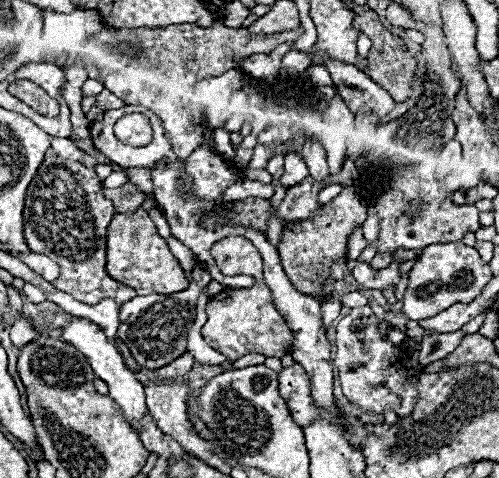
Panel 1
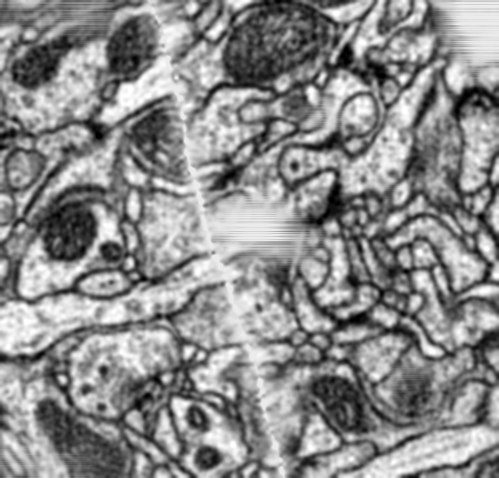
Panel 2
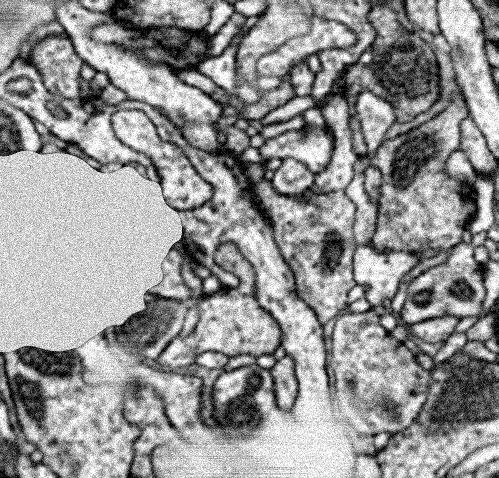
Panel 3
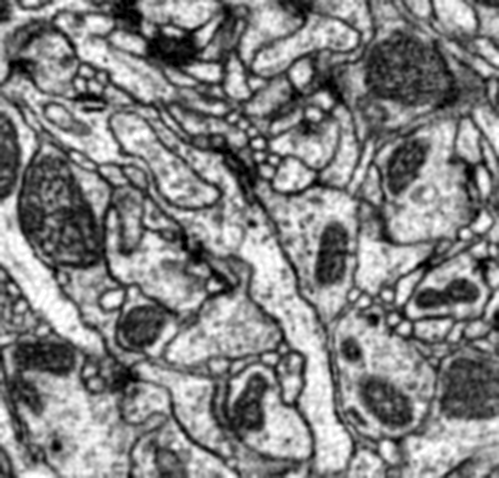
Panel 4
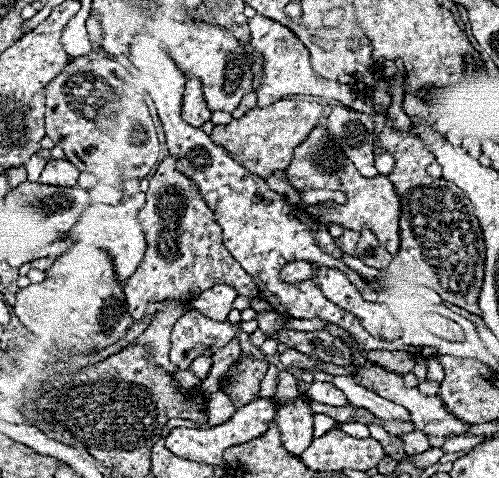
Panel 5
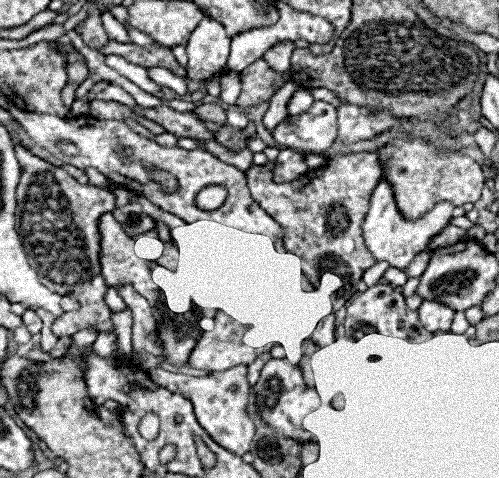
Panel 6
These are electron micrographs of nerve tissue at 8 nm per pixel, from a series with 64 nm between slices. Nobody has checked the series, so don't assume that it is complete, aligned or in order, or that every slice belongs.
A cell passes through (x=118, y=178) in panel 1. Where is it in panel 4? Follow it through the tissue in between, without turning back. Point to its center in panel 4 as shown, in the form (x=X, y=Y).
(x=113, y=175)

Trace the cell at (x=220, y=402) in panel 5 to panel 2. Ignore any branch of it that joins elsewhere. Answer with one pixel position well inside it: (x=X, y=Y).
(x=402, y=283)

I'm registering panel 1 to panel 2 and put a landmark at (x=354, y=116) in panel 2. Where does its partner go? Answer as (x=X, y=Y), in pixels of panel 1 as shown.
(x=138, y=135)

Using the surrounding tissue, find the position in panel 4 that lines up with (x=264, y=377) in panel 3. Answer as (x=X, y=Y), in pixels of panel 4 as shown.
(x=266, y=377)

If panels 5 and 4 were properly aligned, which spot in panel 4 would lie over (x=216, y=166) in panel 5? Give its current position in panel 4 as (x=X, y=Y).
(x=279, y=308)

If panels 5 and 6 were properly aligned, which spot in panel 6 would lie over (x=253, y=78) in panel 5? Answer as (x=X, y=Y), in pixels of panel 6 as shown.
(x=249, y=393)

